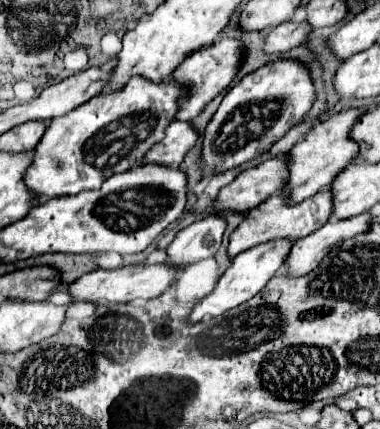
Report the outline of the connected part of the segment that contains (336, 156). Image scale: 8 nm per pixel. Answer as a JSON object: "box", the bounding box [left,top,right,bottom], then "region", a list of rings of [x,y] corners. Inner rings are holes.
{"box":[289,109,363,201],"region":[[[345,109],[339,111],[325,121],[317,123],[303,141],[299,141],[289,151],[289,189],[293,201],[303,201],[307,197],[313,197],[317,191],[331,185],[331,181],[337,177],[337,173],[347,167],[355,157],[359,157],[359,145],[351,141],[351,129],[357,123],[359,115],[363,115],[363,109]]]}

